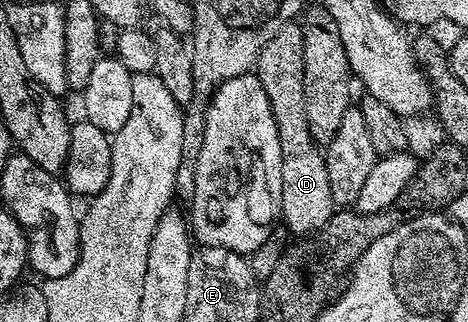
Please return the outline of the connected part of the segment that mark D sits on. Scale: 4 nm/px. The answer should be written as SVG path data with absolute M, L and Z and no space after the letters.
M295 21L279 27L277 33L265 41L253 68L259 76L261 89L269 97L273 121L277 121L277 137L281 141L281 223L290 234L299 236L321 222L329 222L337 211L333 193L329 190L327 156L309 133L305 117L305 45L302 26Z

